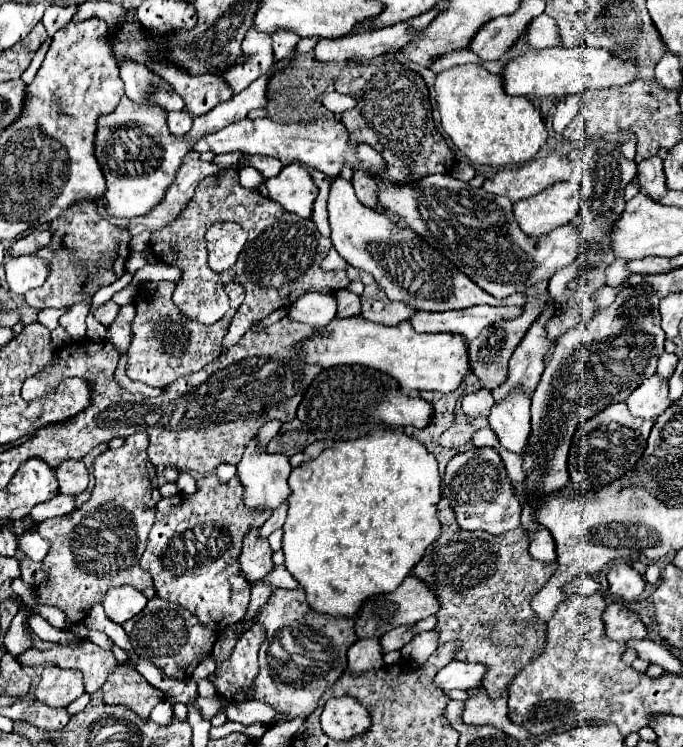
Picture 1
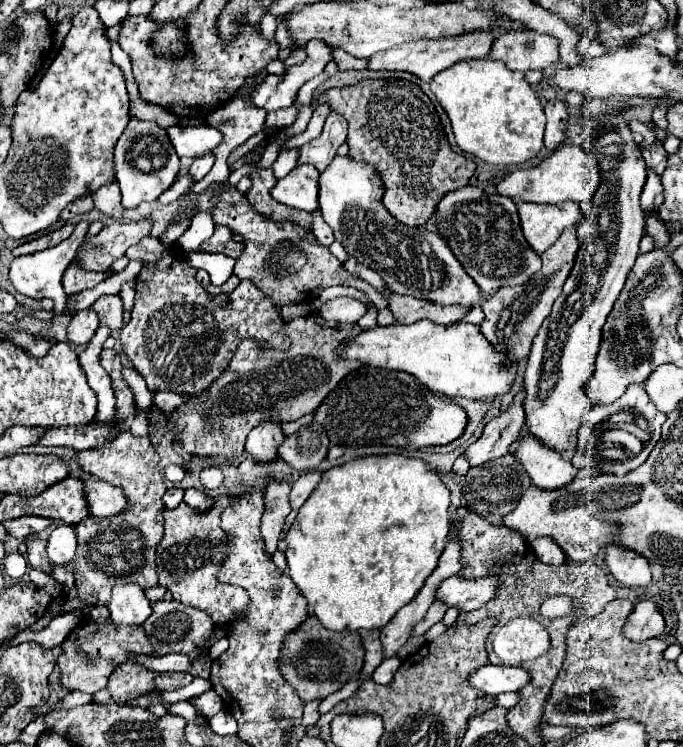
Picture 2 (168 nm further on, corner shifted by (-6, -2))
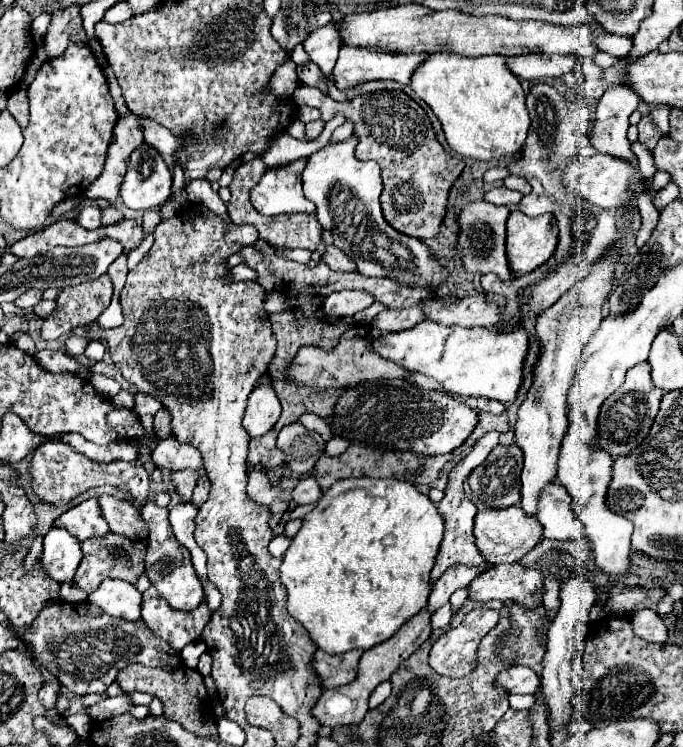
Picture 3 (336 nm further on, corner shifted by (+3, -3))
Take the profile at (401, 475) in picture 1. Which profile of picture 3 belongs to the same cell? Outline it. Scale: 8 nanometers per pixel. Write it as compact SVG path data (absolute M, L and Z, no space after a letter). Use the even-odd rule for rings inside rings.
M343 479L343 495L335 497L327 507L325 505L317 505L313 509L313 513L305 515L303 527L299 529L299 533L293 537L291 547L287 549L285 557L283 557L283 565L281 565L281 583L285 585L289 599L287 599L287 611L293 619L297 619L309 633L311 641L327 651L329 655L341 655L345 651L351 649L371 649L387 639L391 639L397 629L407 623L413 615L417 615L425 605L427 605L427 597L431 593L431 569L435 565L435 557L439 551L439 545L443 541L443 519L435 507L435 503L419 493L411 483L407 481L397 481L397 479Z

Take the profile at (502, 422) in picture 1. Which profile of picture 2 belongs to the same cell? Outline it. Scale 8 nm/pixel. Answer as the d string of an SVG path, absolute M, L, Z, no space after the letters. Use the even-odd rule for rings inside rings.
M526 432L518 438L518 450L514 456L532 478L532 484L544 490L566 486L578 472L568 460L562 460L556 450Z

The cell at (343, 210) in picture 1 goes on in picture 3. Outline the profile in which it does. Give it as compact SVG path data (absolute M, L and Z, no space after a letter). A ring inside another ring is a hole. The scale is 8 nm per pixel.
M351 135L339 143L327 143L323 149L307 159L303 171L303 191L309 201L317 205L317 219L323 229L333 233L333 245L351 255L357 271L367 277L389 277L401 283L435 283L439 287L447 271L429 255L423 241L395 231L381 215L379 195L383 191L381 169L375 161L359 161L355 147L359 139Z

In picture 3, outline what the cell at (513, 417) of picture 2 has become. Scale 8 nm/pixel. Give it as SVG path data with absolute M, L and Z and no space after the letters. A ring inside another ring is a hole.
M489 431L485 433L477 445L473 447L473 451L451 471L451 479L449 479L449 487L445 491L445 497L443 501L437 505L439 513L443 515L443 521L445 521L445 537L443 537L443 543L441 543L441 549L439 549L439 555L437 555L437 561L435 561L435 567L431 571L431 579L439 579L439 575L443 575L443 571L447 571L447 567L451 567L451 563L467 563L467 565L477 565L479 563L487 563L479 551L475 551L475 539L473 539L473 519L477 515L477 507L475 503L471 503L469 499L465 499L465 493L463 493L463 481L469 477L469 473L487 459L489 451L499 445L499 433L497 431Z

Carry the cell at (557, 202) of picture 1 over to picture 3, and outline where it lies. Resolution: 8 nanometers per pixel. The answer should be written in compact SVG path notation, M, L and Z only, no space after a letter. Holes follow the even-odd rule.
M511 211L507 219L507 261L513 275L525 275L541 267L549 261L549 257L555 253L557 247L557 221L553 215L539 215L539 217L527 217L521 211Z

